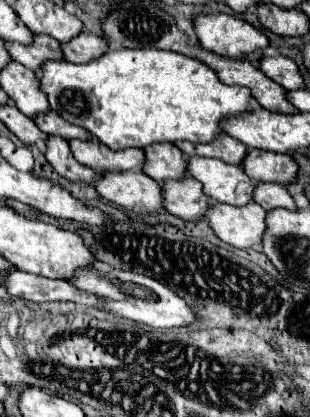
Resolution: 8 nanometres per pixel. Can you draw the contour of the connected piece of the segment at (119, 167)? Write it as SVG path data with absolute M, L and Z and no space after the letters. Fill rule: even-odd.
M72 140L70 148L72 148L74 158L80 164L84 164L96 172L128 172L128 170L140 172L146 162L144 150L128 148L122 152L114 152L98 140L90 140L90 142Z

